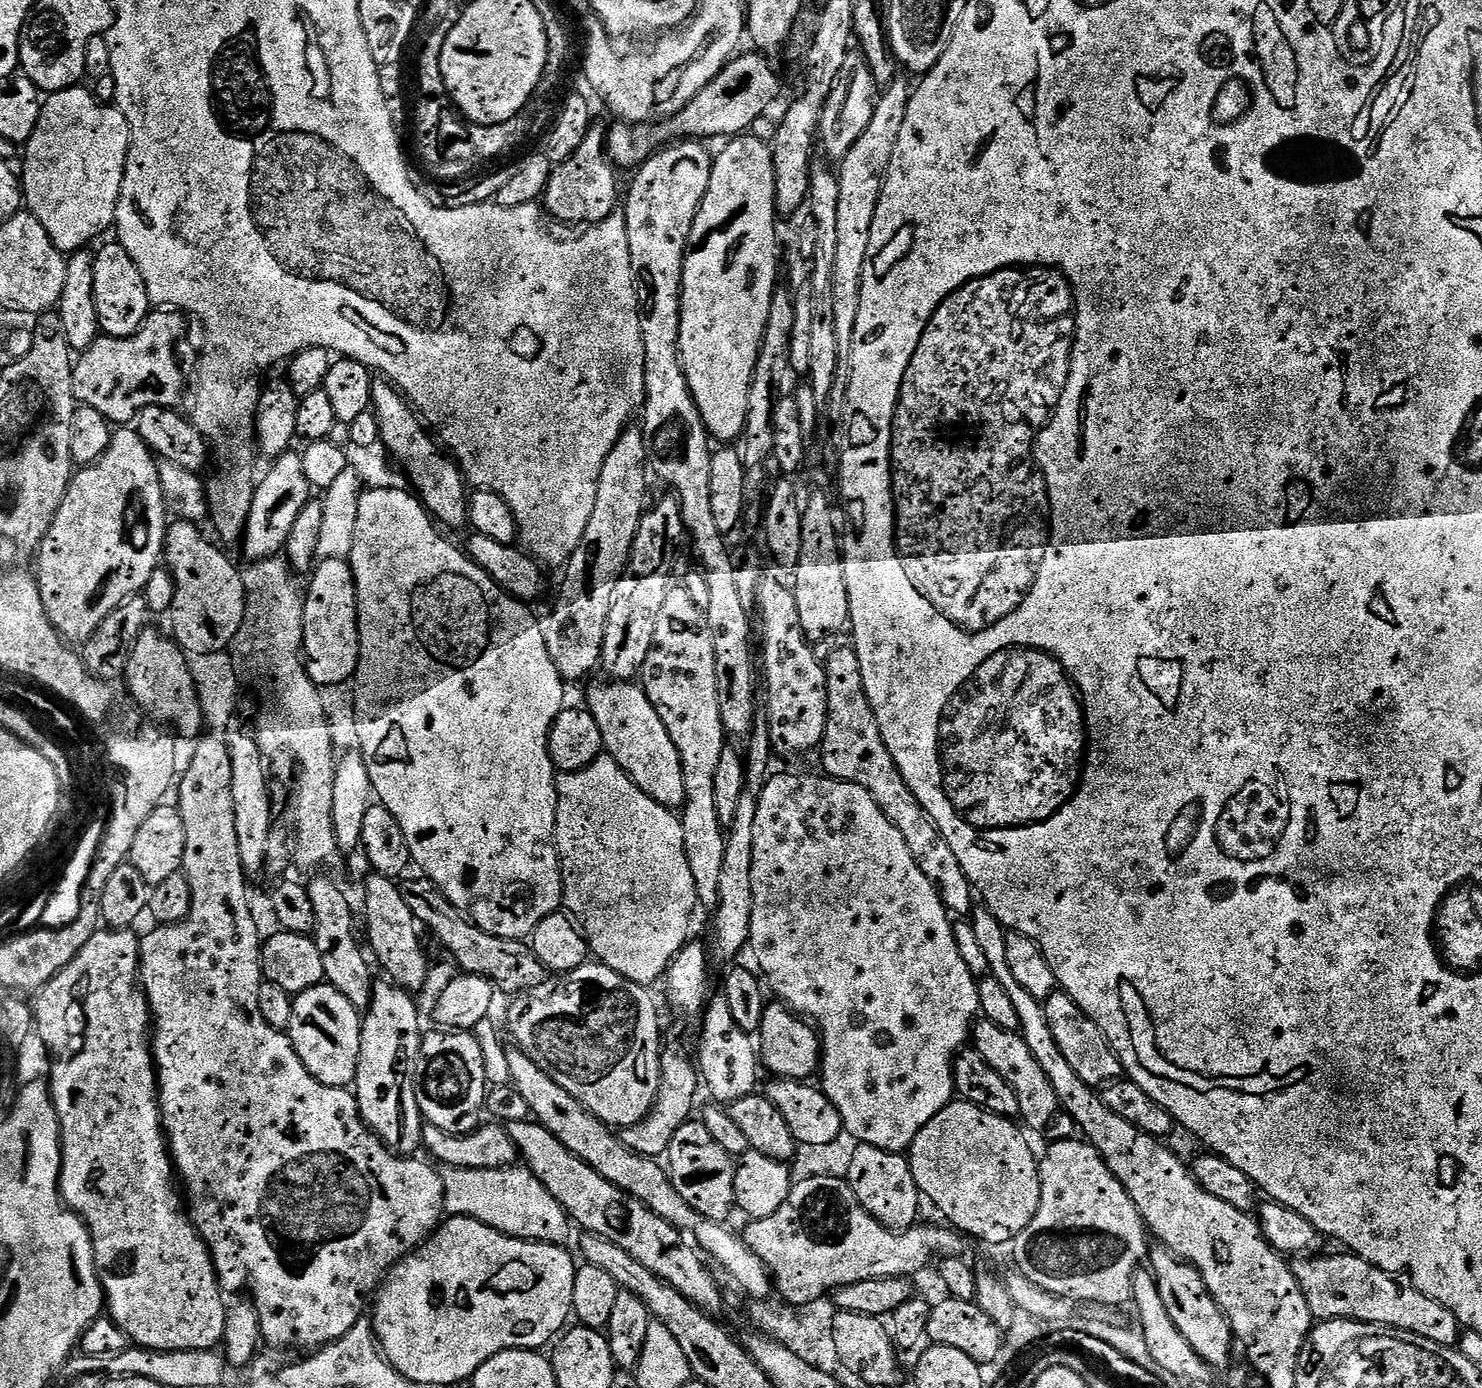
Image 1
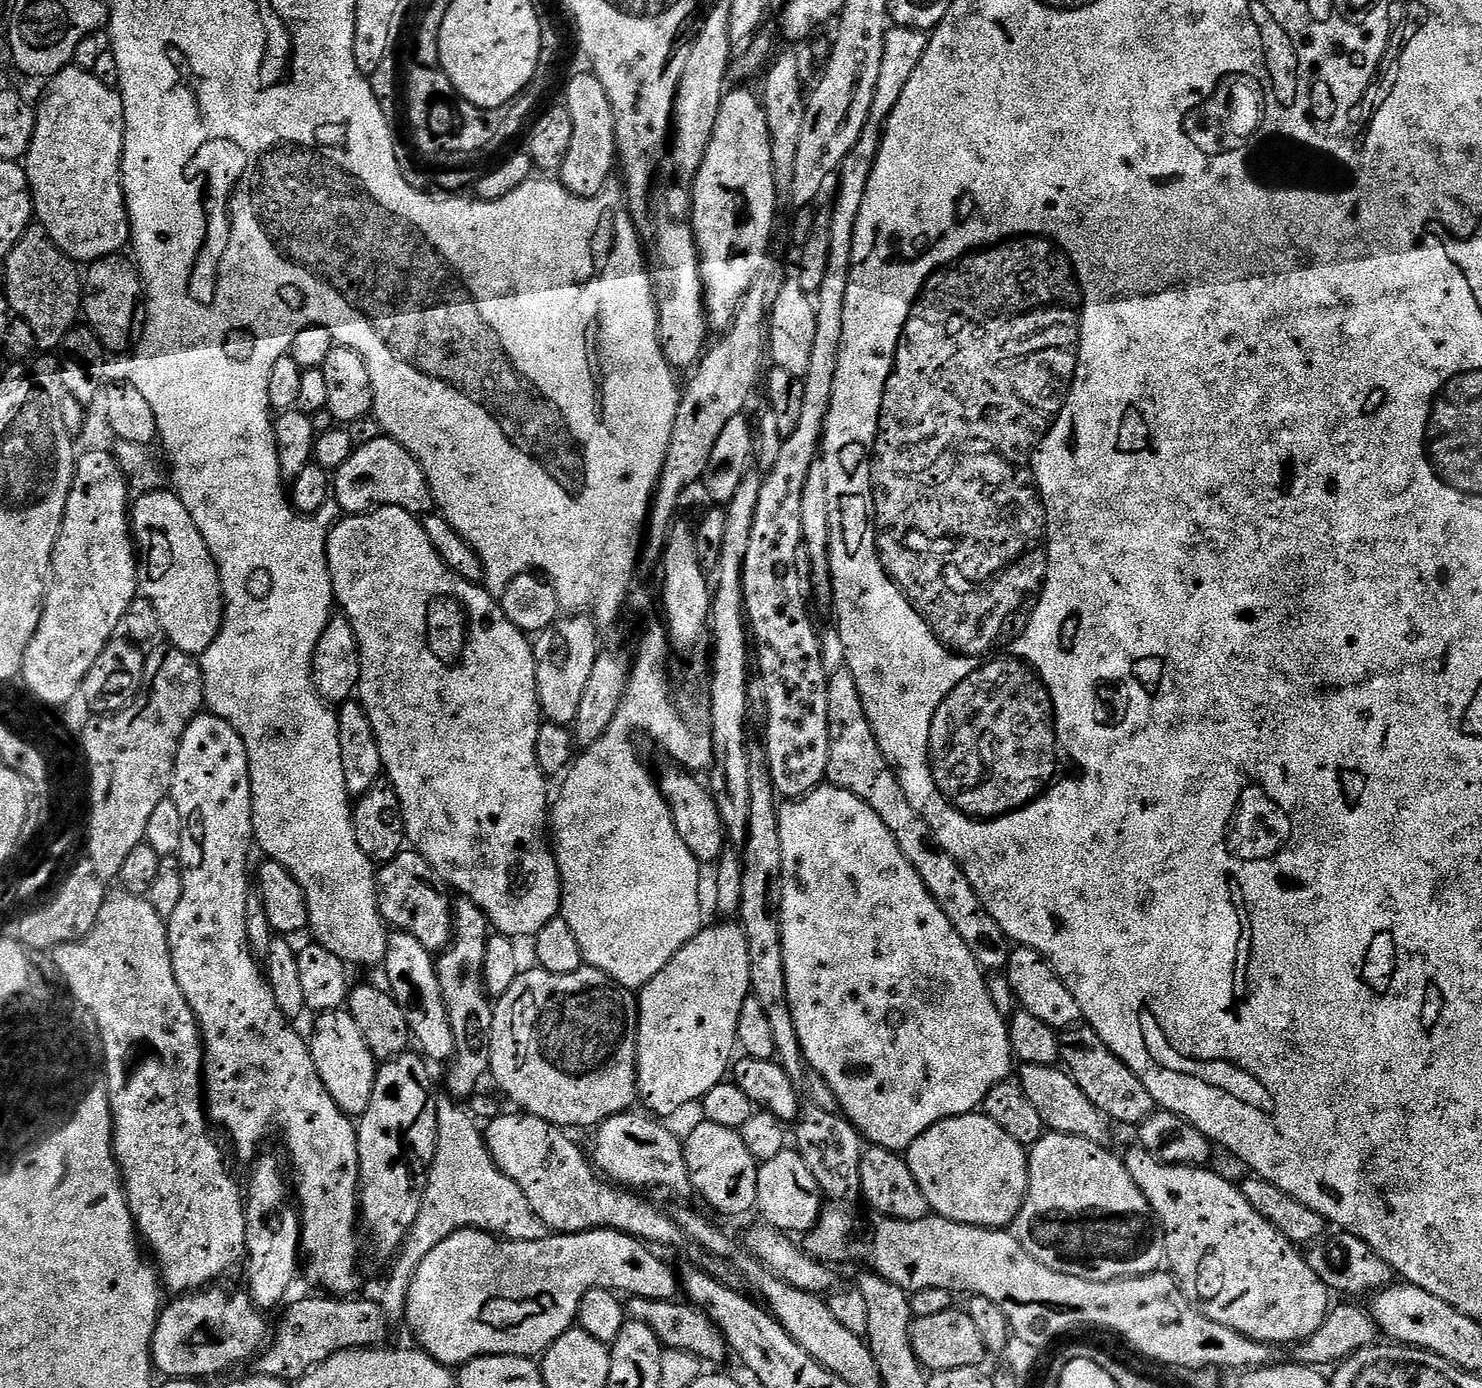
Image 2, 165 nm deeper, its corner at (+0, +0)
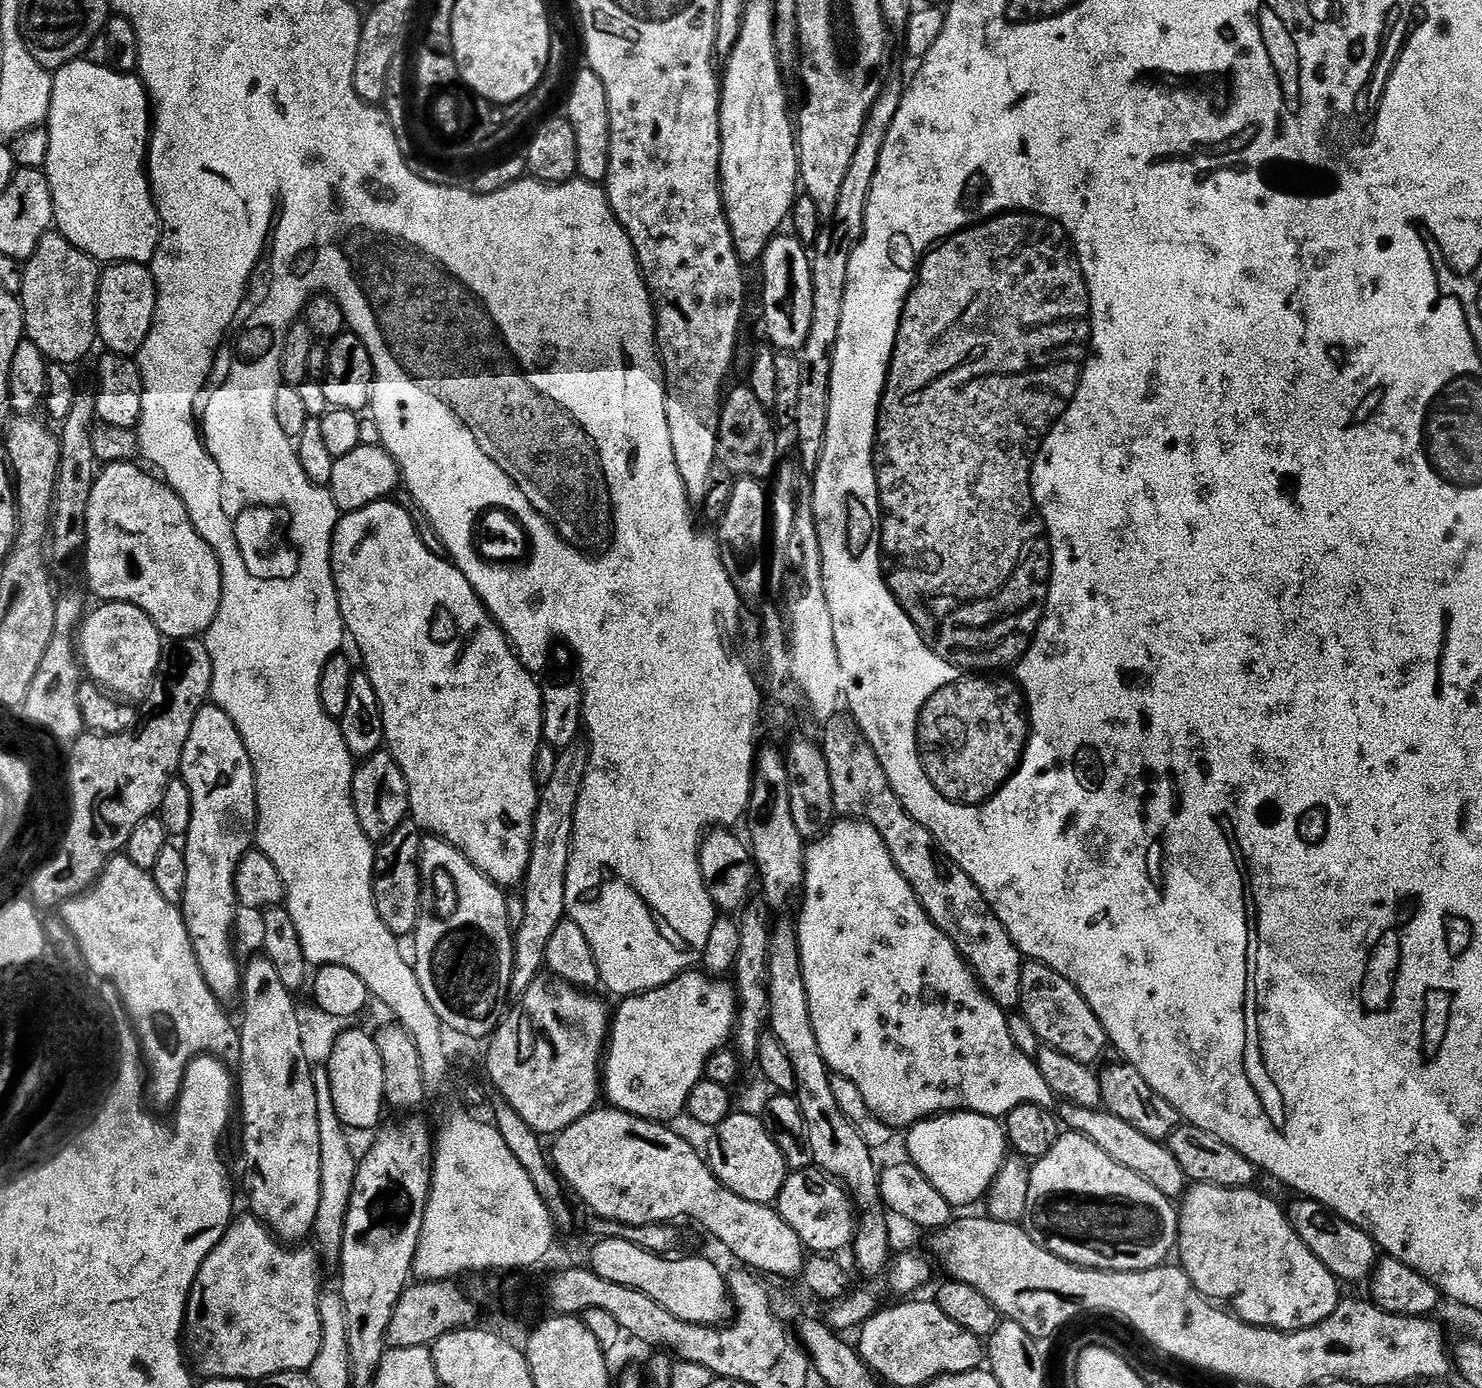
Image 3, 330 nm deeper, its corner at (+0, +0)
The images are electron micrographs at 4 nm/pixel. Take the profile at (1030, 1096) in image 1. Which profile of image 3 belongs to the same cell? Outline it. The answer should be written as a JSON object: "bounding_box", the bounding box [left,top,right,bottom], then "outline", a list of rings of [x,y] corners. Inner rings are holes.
{"bounding_box":[1058,1102,1186,1197],"outline":[[[1067,1102],[1061,1103],[1059,1106],[1061,1108],[1060,1112],[1058,1111],[1058,1120],[1067,1131],[1076,1132],[1090,1142],[1094,1142],[1094,1146],[1098,1146],[1098,1150],[1102,1150],[1102,1154],[1114,1158],[1114,1162],[1118,1162],[1118,1166],[1126,1166],[1126,1170],[1134,1170],[1134,1174],[1146,1178],[1146,1182],[1150,1182],[1150,1186],[1154,1186],[1154,1190],[1162,1190],[1164,1196],[1183,1197],[1186,1191],[1186,1183],[1184,1184],[1186,1170],[1178,1162],[1178,1158],[1174,1158],[1167,1143],[1146,1138],[1146,1134],[1142,1134],[1142,1130],[1134,1130],[1134,1126],[1130,1126],[1130,1122],[1122,1122],[1122,1118],[1118,1118],[1113,1112]]]}

